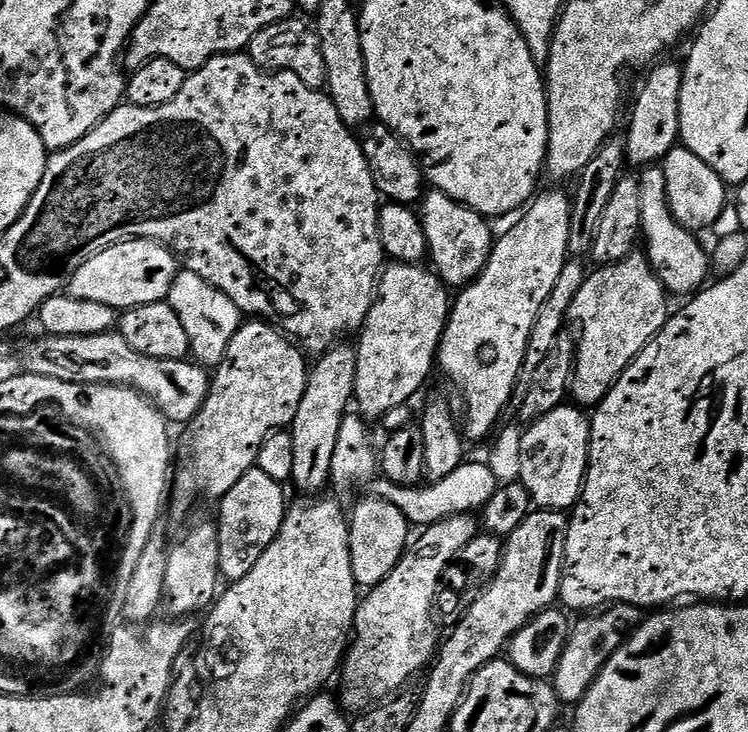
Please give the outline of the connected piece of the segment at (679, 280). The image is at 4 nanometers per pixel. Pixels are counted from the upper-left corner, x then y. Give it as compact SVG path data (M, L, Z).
M648 166L641 172L644 173L639 173L638 179L642 194L642 218L640 219L642 251L648 257L652 272L660 279L660 284L665 292L673 297L691 297L701 291L709 279L709 277L707 278L708 268L710 272L709 253L707 256L703 246L696 241L697 233L695 231L683 228L673 218L672 210L668 207L663 167Z

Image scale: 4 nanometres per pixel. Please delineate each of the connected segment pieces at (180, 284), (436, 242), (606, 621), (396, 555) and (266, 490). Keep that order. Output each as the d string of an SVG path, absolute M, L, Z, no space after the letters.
M187 270L177 271L168 291L166 303L172 307L174 314L178 314L182 326L186 326L186 334L192 343L191 355L204 366L219 364L224 358L226 346L240 329L242 323L240 308L234 306L234 302L230 302L230 298L222 294L222 290L210 286L210 282L198 278L198 274Z
M435 190L423 197L418 215L426 234L430 264L436 275L452 290L471 284L487 266L492 253L494 235L492 236L492 228L488 225L491 223L474 209L467 208L457 200L451 200L444 192Z
M614 604L597 611L584 614L571 625L568 642L562 650L562 658L556 667L554 687L561 705L575 706L588 692L588 687L596 681L596 675L604 668L605 662L619 650L626 637L642 619L641 609L630 604Z
M367 498L350 512L348 533L350 534L350 562L354 566L354 578L361 589L371 590L383 582L398 566L398 562L404 557L404 549L410 543L410 525L408 520L394 506L385 500Z
M259 466L250 469L227 494L218 501L220 520L215 521L220 554L220 574L225 581L241 580L254 570L258 558L266 554L270 542L284 524L286 503L284 504L285 485L270 478Z

